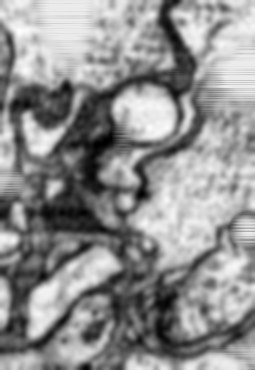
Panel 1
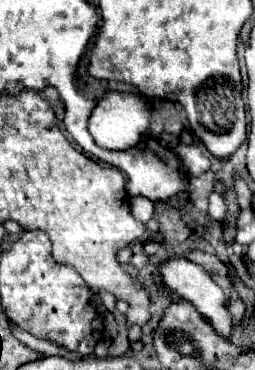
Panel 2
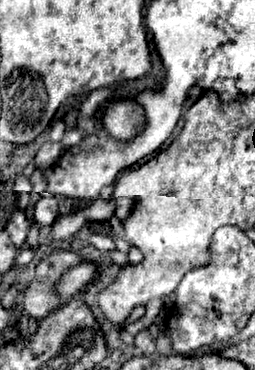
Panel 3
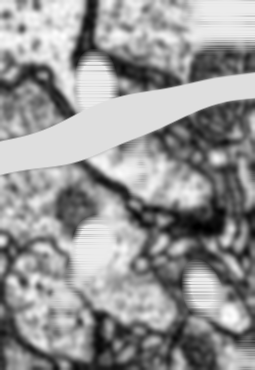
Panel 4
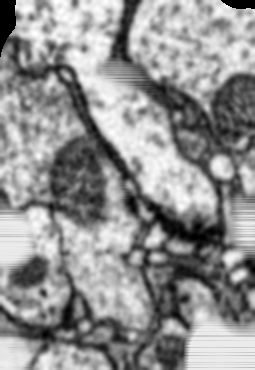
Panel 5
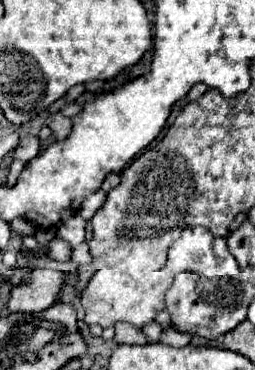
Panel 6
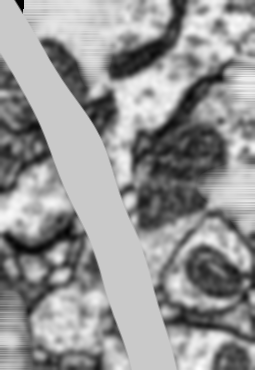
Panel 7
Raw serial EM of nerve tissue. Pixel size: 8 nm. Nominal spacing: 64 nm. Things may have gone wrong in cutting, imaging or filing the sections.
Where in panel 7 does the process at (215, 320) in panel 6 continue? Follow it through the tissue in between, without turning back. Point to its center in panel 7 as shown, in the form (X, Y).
(210, 271)

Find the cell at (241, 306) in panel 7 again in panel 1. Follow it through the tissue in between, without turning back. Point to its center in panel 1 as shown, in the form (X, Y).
(252, 345)

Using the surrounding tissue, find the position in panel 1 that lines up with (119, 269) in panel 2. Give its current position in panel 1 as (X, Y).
(144, 261)

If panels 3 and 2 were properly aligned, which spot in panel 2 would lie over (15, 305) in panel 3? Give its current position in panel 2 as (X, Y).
(251, 306)

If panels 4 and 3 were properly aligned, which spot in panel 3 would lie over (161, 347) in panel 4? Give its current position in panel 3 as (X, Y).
(106, 339)

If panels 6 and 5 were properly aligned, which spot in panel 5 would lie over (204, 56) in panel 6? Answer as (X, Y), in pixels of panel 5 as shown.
(67, 38)

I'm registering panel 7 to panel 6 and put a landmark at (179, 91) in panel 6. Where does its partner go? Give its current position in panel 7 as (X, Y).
(213, 72)

